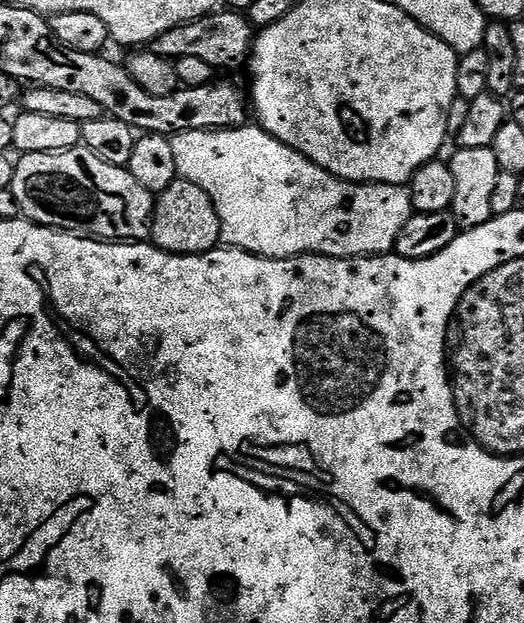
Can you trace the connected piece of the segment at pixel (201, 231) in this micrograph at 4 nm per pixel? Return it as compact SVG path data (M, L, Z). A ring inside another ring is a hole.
M178 176L174 180L174 184L170 184L170 188L166 188L155 199L152 208L150 242L151 245L168 254L205 254L208 250L217 249L221 245L220 221L210 196L206 196L206 192L202 192L202 188L198 188L198 184L190 184L190 180Z

